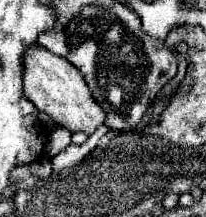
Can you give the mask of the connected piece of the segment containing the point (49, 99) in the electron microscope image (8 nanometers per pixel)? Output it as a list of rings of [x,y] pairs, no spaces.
[[[33,46],[25,52],[23,86],[25,86],[27,98],[37,106],[37,110],[51,116],[55,124],[67,128],[69,132],[93,134],[107,118],[105,110],[91,96],[81,72],[71,62],[67,62],[63,56],[51,54],[49,50],[41,46]]]

